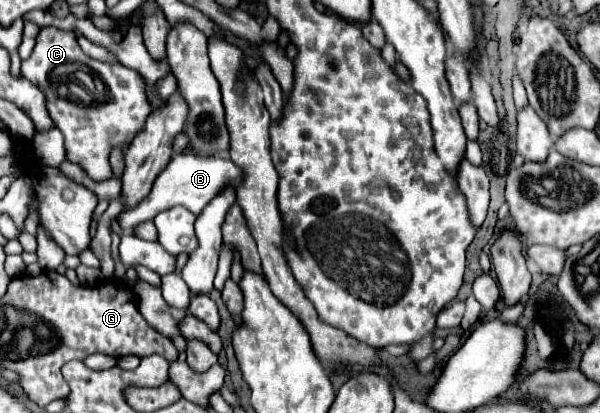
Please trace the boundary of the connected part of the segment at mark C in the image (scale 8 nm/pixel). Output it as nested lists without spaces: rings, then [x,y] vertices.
[[[42,27],[32,55],[26,61],[22,61],[22,77],[26,77],[36,87],[40,87],[42,93],[46,95],[46,105],[52,115],[52,121],[64,135],[66,159],[78,163],[86,171],[86,175],[94,181],[106,181],[112,177],[112,167],[108,161],[110,151],[114,147],[124,149],[126,145],[130,145],[132,139],[144,129],[146,117],[152,113],[152,107],[146,101],[142,77],[138,77],[138,73],[134,73],[132,69],[124,69],[118,63],[96,61],[84,55],[72,31]]]

